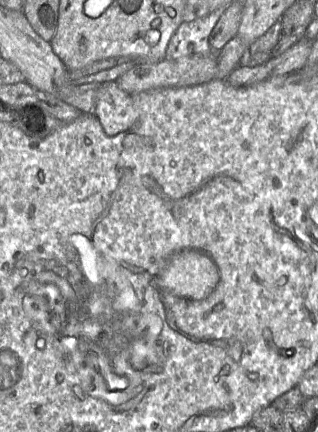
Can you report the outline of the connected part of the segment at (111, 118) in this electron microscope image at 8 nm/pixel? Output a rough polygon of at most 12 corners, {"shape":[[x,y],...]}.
{"shape":[[99,85],[93,113],[108,136],[138,120],[132,95]]}

